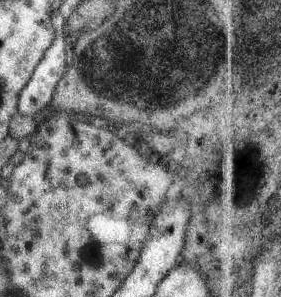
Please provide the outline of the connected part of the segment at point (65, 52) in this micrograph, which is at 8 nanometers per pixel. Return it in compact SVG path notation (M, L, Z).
M64 26L55 29L54 41L46 48L30 79L20 90L17 113L32 116L50 103L54 86L68 66L69 50L64 42L65 36Z

